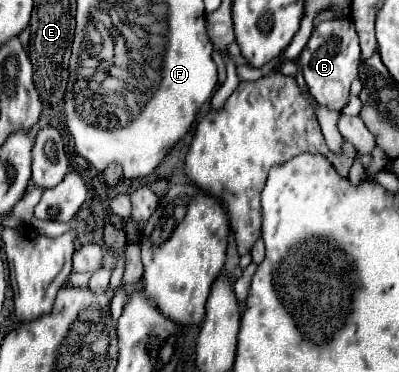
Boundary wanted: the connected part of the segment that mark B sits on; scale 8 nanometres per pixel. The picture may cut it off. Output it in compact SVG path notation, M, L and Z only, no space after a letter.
M326 19L320 21L306 47L298 55L298 63L302 67L304 79L312 91L312 95L318 99L318 103L340 111L350 95L350 85L358 77L358 63L360 63L360 45L358 45L358 33L352 19Z

